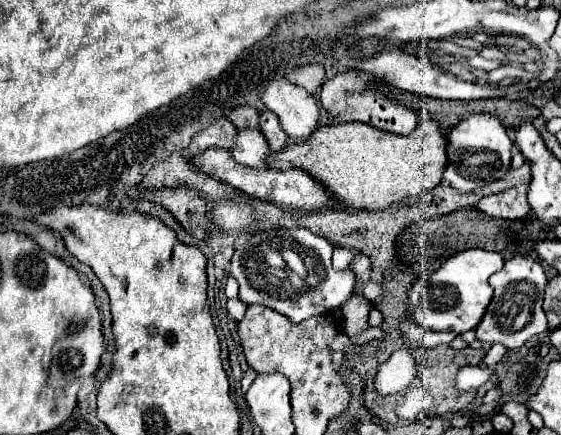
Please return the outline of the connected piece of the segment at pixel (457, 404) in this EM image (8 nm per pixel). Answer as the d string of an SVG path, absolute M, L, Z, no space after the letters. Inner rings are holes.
M442 344L442 346L436 346L436 348L412 348L410 352L412 352L412 358L416 362L416 384L426 386L430 390L430 394L434 396L434 400L440 402L440 406L442 406L442 414L440 416L442 418L458 414L460 410L470 406L470 402L476 396L476 390L468 390L468 392L458 390L456 388L456 374L464 366L478 366L478 364L482 364L482 360L486 356L486 350L482 350L482 348L454 350L454 348L446 346L446 344Z

